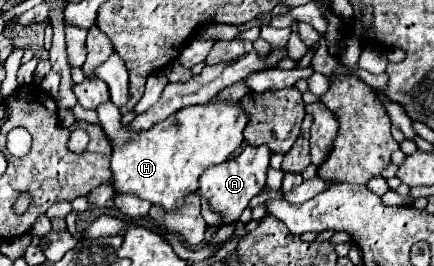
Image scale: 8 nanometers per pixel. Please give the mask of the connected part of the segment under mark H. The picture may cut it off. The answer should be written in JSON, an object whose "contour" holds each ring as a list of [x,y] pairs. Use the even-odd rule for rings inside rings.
{"contour":[[[209,102],[203,106],[189,106],[179,110],[177,114],[169,116],[167,120],[155,124],[151,130],[145,132],[131,132],[129,128],[121,126],[121,114],[119,108],[111,104],[101,104],[97,108],[99,120],[107,134],[113,138],[115,148],[111,156],[111,170],[113,170],[113,186],[121,194],[135,194],[141,200],[149,200],[151,204],[159,204],[165,210],[177,210],[183,206],[183,198],[187,194],[193,194],[199,188],[201,174],[215,164],[225,162],[243,142],[243,128],[247,126],[247,112],[243,112],[243,106],[239,102]]]}

